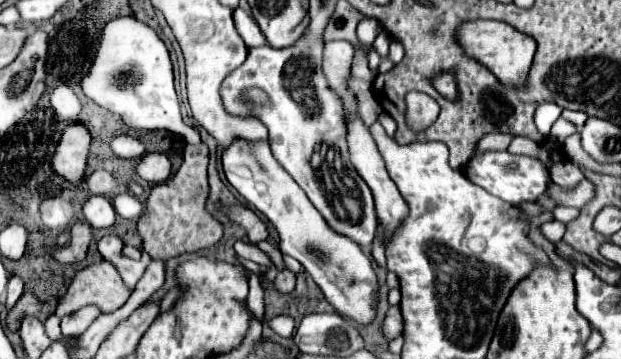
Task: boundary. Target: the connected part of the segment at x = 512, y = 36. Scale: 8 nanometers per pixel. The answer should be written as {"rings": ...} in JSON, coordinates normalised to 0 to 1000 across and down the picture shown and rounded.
{"rings":[[[768,56],[749,61],[749,72],[742,72],[742,89],[736,95],[736,111],[742,111],[739,123],[749,134],[752,156],[768,162],[768,170],[781,181],[815,242],[845,245],[865,139],[865,117],[855,100],[800,56]]]}

